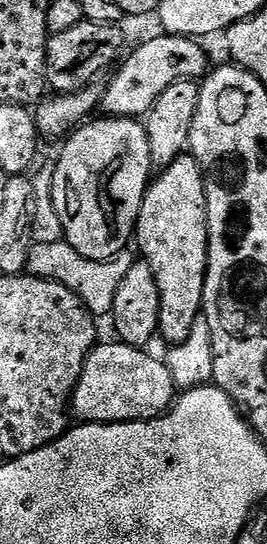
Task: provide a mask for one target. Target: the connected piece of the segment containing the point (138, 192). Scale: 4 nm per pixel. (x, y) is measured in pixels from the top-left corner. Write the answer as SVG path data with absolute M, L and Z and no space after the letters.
M100 116L97 122L92 121L85 121L63 143L64 151L61 152L60 159L56 162L56 171L52 174L52 206L56 209L56 218L60 221L61 228L64 229L63 241L90 260L106 260L129 249L154 167L150 160L150 140L144 131L143 121L111 116Z

